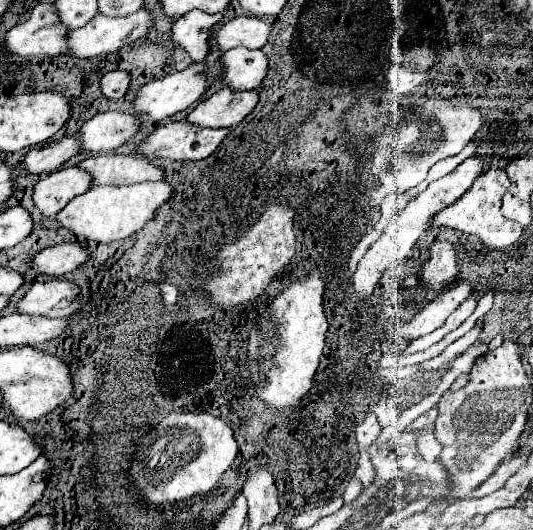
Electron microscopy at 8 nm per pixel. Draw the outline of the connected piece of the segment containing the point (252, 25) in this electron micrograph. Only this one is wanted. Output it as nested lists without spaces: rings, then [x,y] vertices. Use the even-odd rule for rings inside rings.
[[[235,17],[217,33],[217,47],[221,51],[233,49],[233,47],[247,47],[247,49],[261,49],[267,43],[269,37],[269,23],[265,23],[259,17]]]

